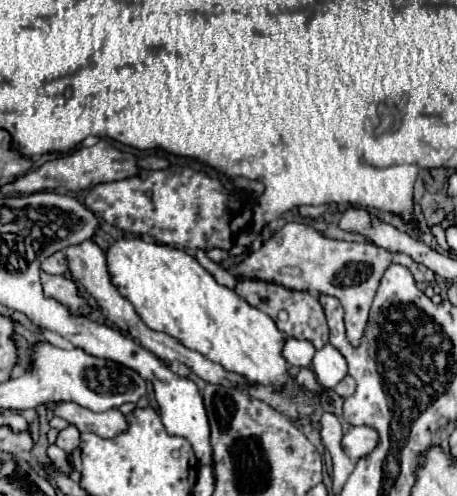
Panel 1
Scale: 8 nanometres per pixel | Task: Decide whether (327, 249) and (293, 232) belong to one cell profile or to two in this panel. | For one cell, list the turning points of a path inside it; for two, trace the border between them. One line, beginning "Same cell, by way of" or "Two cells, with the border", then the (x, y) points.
Same cell, by way of (312, 237)

